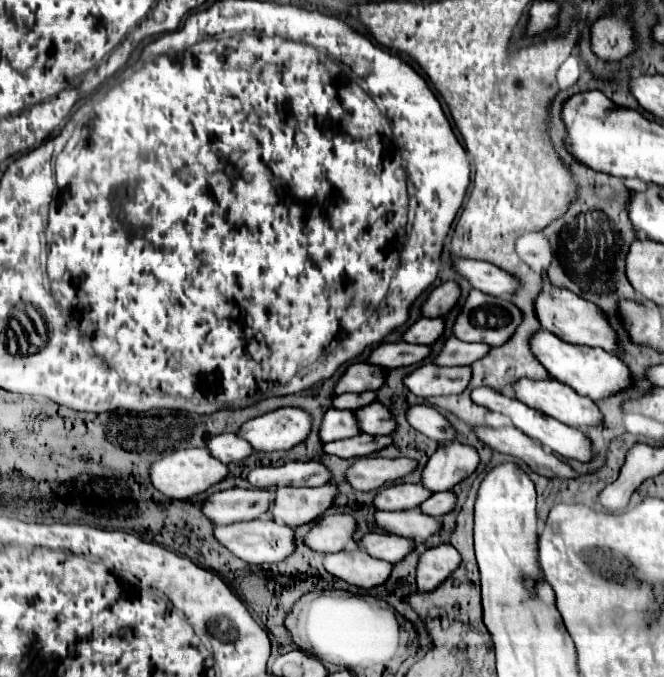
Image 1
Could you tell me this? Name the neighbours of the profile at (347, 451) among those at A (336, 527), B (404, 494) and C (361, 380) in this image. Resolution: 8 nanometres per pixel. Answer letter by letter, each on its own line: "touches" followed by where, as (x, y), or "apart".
A: apart
B: apart
C: apart

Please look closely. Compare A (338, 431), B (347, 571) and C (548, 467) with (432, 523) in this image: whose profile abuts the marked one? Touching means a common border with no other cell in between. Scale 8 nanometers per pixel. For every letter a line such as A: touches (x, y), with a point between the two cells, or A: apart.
A: apart
B: apart
C: apart

